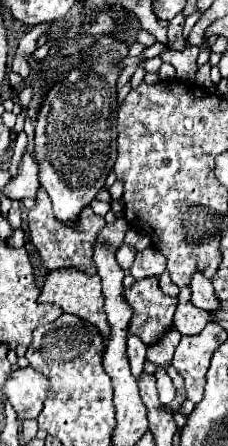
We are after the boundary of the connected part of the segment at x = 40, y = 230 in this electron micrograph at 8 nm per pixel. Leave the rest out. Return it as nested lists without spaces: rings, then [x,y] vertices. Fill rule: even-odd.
[[[39,187],[37,191],[37,205],[27,213],[27,227],[29,227],[29,235],[31,235],[31,243],[35,245],[43,265],[47,269],[63,269],[63,267],[75,267],[79,271],[85,271],[87,275],[95,273],[93,267],[93,241],[97,237],[97,233],[103,229],[105,219],[95,215],[91,207],[85,207],[77,219],[75,227],[67,227],[61,221],[55,219],[53,211],[51,211],[51,201],[49,195],[43,187]]]

